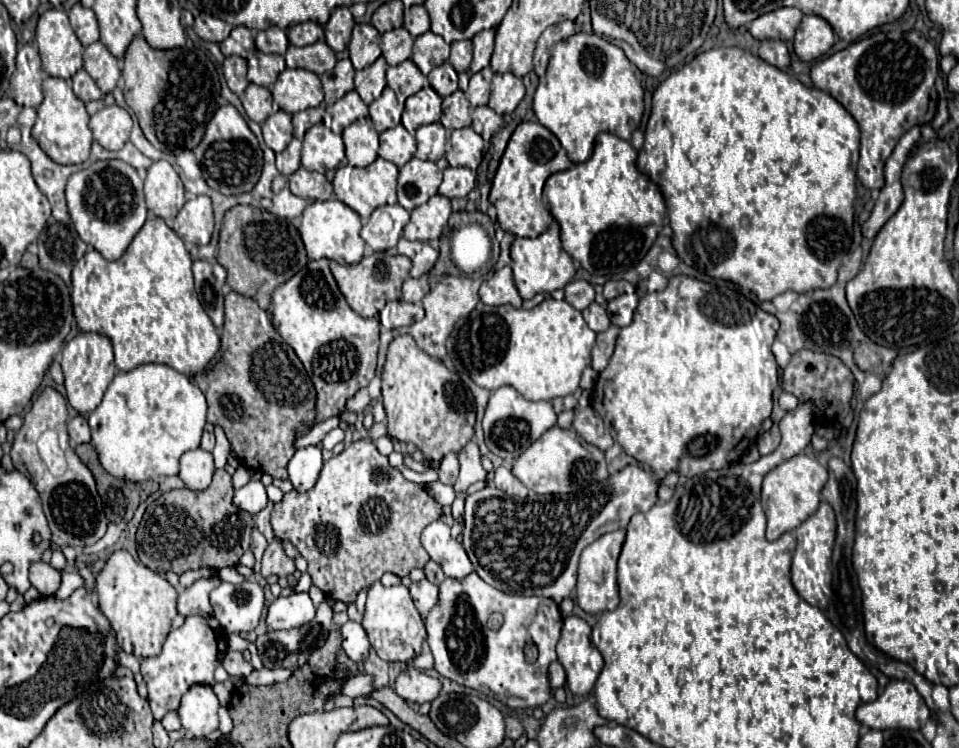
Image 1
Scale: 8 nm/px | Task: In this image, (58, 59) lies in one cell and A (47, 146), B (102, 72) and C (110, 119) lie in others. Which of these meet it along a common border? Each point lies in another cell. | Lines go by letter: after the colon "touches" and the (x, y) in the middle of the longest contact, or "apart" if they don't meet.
A: touches (57, 77)
B: touches (82, 57)
C: apart

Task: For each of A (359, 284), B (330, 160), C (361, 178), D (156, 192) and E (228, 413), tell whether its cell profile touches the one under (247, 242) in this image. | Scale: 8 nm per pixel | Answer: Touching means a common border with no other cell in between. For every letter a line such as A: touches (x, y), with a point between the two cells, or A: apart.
A: apart
B: apart
C: apart
D: apart
E: touches (241, 294)

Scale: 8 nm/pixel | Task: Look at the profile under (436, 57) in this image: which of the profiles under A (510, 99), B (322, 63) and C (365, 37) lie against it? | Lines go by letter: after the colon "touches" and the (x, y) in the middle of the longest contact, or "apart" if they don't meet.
A: apart
B: apart
C: apart

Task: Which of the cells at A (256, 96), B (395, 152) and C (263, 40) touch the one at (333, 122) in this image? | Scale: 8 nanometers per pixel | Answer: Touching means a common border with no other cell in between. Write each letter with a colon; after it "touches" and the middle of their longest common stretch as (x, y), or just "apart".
A: apart
B: apart
C: apart

